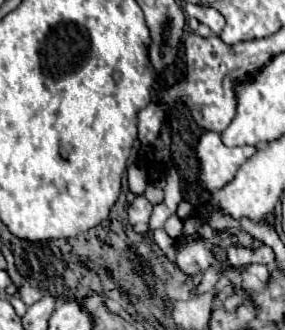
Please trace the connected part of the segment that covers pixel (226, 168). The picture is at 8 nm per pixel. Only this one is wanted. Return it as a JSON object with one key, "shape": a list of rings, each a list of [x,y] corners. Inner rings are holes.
{"shape":[[[204,133],[196,145],[200,159],[198,181],[204,191],[216,191],[236,177],[240,165],[256,155],[256,147],[226,147],[220,133]]]}

